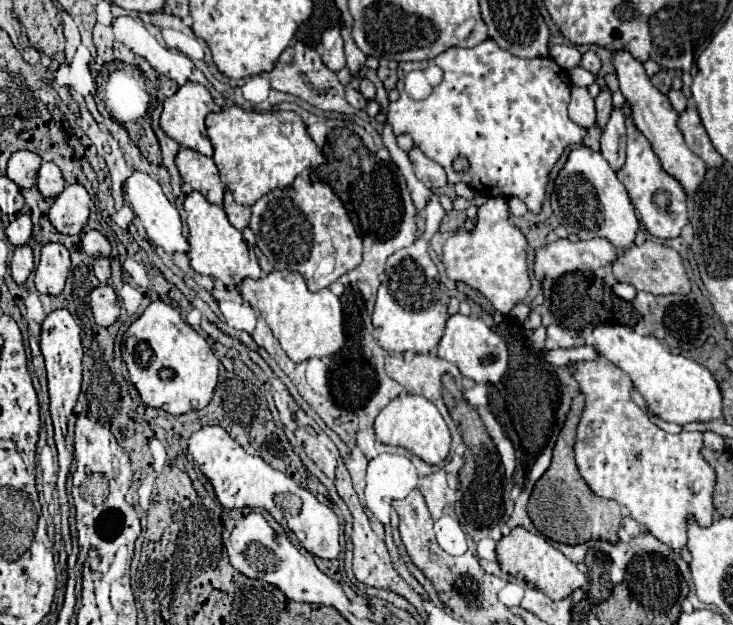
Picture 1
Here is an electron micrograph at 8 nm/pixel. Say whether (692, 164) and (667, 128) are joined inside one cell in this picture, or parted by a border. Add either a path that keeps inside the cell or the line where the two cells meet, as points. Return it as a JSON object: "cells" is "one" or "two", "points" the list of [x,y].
{"cells":"one","points":[[675,148]]}

